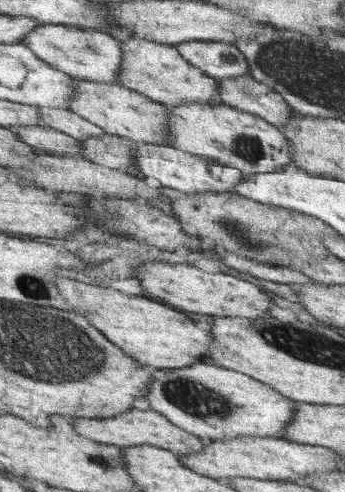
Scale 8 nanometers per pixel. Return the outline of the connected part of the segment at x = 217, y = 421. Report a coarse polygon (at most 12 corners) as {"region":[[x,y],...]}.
{"region":[[201,361],[152,368],[152,410],[204,440],[283,438],[299,402]]}

